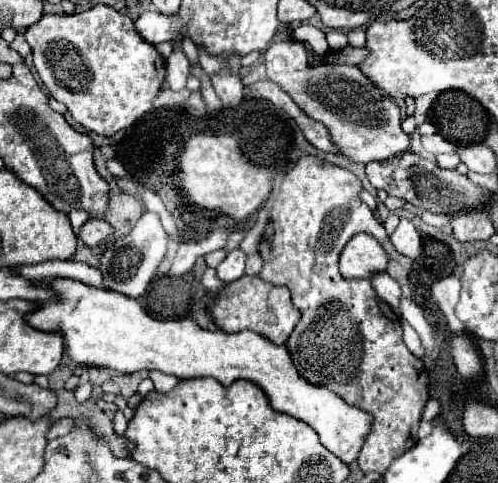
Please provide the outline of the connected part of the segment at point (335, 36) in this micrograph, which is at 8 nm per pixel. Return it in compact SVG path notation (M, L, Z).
M332 29L332 31L328 31L328 45L332 47L332 49L342 49L344 45L348 45L348 37L342 33L342 31L336 31L336 29Z

